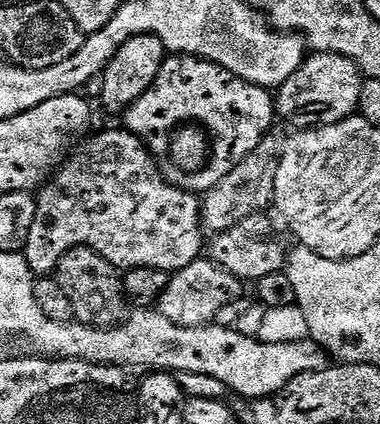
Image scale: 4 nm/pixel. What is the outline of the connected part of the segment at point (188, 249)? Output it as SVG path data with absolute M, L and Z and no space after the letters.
M112 128L97 136L89 135L39 189L34 226L30 226L30 234L22 249L22 255L33 273L55 273L60 259L72 248L81 246L100 252L121 270L150 267L175 274L201 259L203 252L200 251L206 248L201 197L180 184L171 184L158 169L152 168L152 162L148 159L149 145L135 132L121 128Z

